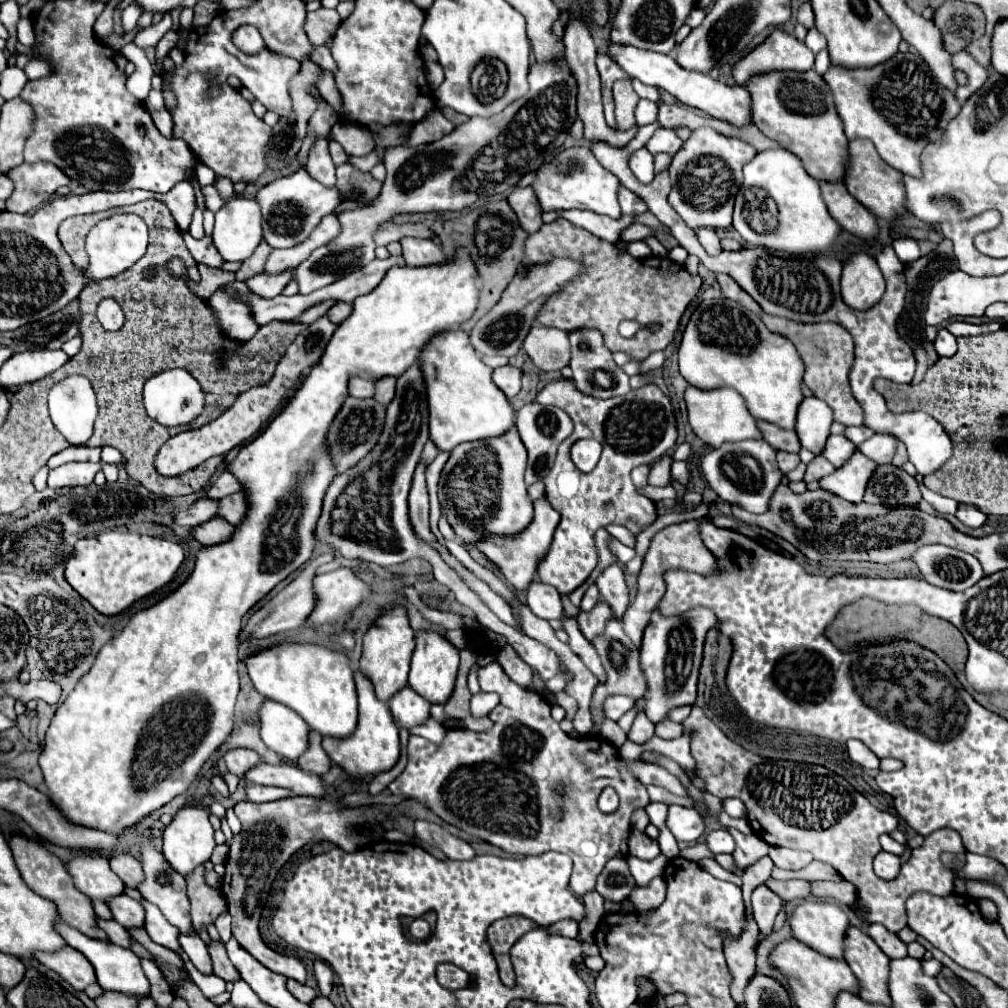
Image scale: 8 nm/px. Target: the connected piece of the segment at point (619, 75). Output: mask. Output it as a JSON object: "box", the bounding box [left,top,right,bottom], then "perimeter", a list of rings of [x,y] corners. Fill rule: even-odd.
{"box":[597,53,629,129],"perimeter":[[[599,53],[597,55],[597,69],[601,73],[601,85],[603,85],[603,105],[605,105],[605,119],[609,123],[609,127],[615,129],[615,117],[613,117],[613,93],[611,87],[615,81],[619,79],[627,79],[629,75],[625,75],[625,71],[621,71],[617,67],[617,63],[613,63],[613,59],[609,59],[609,55]]]}

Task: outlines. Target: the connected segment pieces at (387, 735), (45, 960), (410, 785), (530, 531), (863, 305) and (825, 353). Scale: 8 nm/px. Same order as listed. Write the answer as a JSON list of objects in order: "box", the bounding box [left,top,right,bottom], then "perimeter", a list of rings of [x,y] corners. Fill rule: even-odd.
[{"box":[323,671,401,777],"perimeter":[[[355,671],[355,685],[359,695],[359,725],[357,731],[349,739],[323,739],[323,749],[329,755],[329,759],[339,765],[349,777],[375,777],[383,771],[389,771],[401,755],[401,743],[399,743],[399,729],[391,717],[391,711],[387,703],[381,703],[375,697],[373,685],[369,679]]]},{"box":[37,947,97,991],"perimeter":[[[65,947],[65,951],[57,951],[57,955],[37,955],[37,957],[45,967],[49,967],[61,979],[65,979],[75,991],[85,991],[85,987],[97,983],[95,967],[77,949]]]},{"box":[389,661,649,893],"perimeter":[[[491,661],[489,665],[479,669],[479,685],[483,691],[495,691],[501,697],[497,709],[491,711],[491,721],[495,723],[493,729],[485,733],[451,729],[447,731],[447,737],[441,745],[411,735],[407,743],[407,767],[395,781],[389,783],[389,791],[393,795],[403,795],[423,803],[445,823],[465,829],[469,835],[501,847],[503,851],[519,855],[541,855],[545,851],[559,851],[571,855],[574,863],[571,889],[575,893],[585,893],[587,889],[595,887],[595,879],[609,859],[623,857],[627,853],[631,813],[637,807],[645,807],[645,803],[649,803],[645,785],[639,783],[623,767],[617,749],[605,739],[571,739],[559,727],[559,723],[553,721],[549,701],[535,691],[525,691],[517,687],[505,675],[503,667],[497,661]],[[607,785],[611,785],[621,799],[619,809],[613,815],[601,813],[597,807],[597,797]]]},{"box":[477,499,561,591],"perimeter":[[[537,499],[533,503],[535,503],[535,519],[521,535],[513,535],[513,539],[505,539],[505,541],[497,539],[497,537],[483,539],[481,547],[477,547],[481,553],[485,553],[501,569],[507,583],[513,585],[513,589],[517,589],[517,591],[525,591],[535,581],[537,565],[547,555],[551,541],[553,541],[553,533],[559,525],[559,519],[561,519],[561,515],[549,505],[549,501]]]},{"box":[841,253,885,311],"perimeter":[[[859,253],[843,265],[841,295],[851,309],[867,311],[879,303],[883,293],[885,281],[873,257]]]},{"box":[761,315,863,425],"perimeter":[[[761,315],[763,323],[767,325],[769,331],[783,335],[793,341],[797,347],[801,359],[805,361],[805,385],[815,393],[815,397],[823,399],[831,409],[835,421],[843,425],[863,425],[863,407],[857,403],[853,397],[851,385],[849,385],[849,371],[853,367],[853,337],[849,331],[845,331],[837,323],[817,323],[817,325],[803,325],[803,323],[793,323],[789,319],[773,317],[773,315]]]}]

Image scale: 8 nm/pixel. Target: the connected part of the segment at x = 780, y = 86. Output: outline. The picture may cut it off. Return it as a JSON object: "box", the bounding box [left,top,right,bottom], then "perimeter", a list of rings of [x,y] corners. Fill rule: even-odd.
{"box":[747,71,849,183],"perimeter":[[[773,71],[753,77],[747,85],[753,99],[753,123],[775,139],[781,147],[795,153],[807,173],[817,181],[837,183],[845,179],[849,163],[849,139],[835,109],[833,93],[817,71]]]}

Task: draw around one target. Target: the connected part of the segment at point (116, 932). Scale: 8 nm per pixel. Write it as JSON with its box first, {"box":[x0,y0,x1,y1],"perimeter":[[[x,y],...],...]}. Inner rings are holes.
{"box":[97,919,133,947],"perimeter":[[[99,919],[97,923],[103,927],[103,931],[109,935],[109,939],[111,939],[115,945],[119,945],[119,947],[131,947],[131,945],[133,945],[131,933],[129,933],[125,927],[121,927],[119,923],[115,923],[115,921],[105,921],[105,919]]]}

